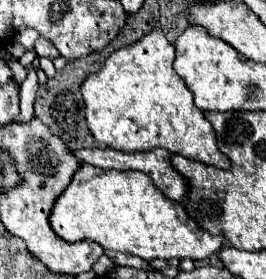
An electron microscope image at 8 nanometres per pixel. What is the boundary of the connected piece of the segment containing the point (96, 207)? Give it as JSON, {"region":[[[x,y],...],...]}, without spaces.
{"region":[[[83,165],[71,185],[61,193],[49,221],[57,235],[65,241],[97,241],[103,249],[137,255],[149,259],[193,259],[203,261],[219,251],[225,243],[223,235],[211,235],[201,229],[181,203],[169,201],[155,187],[151,177],[137,171],[111,171],[95,165]]]}

